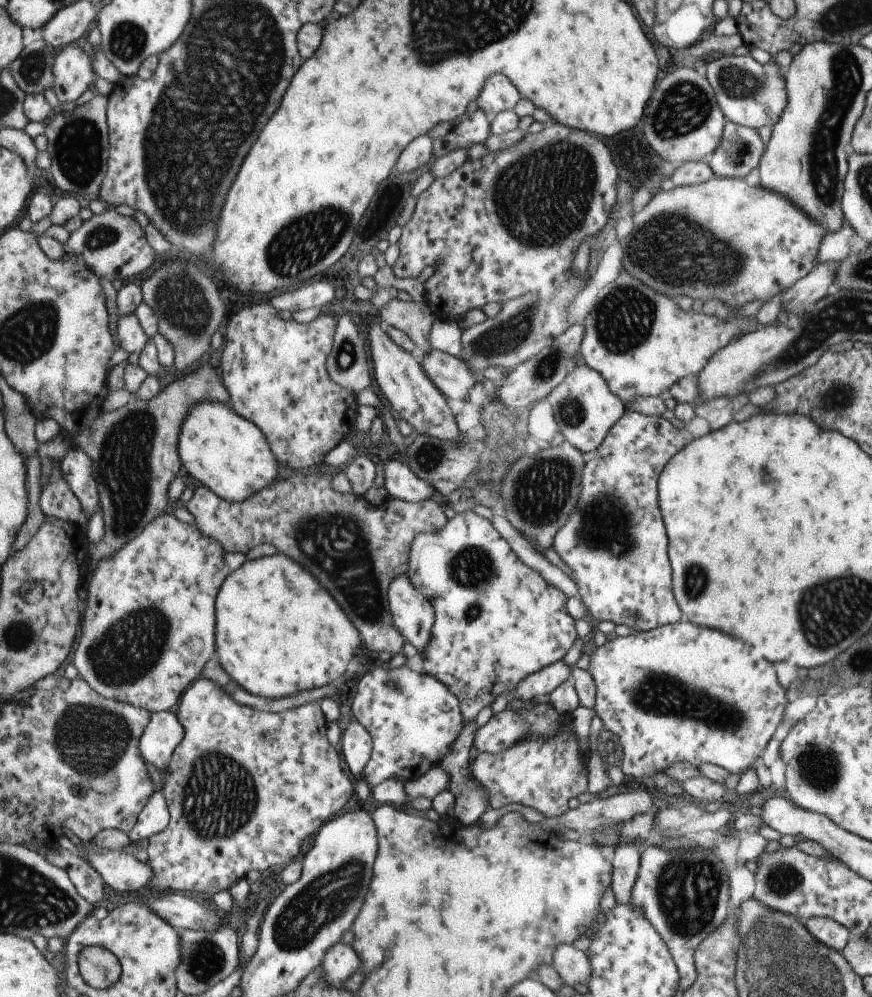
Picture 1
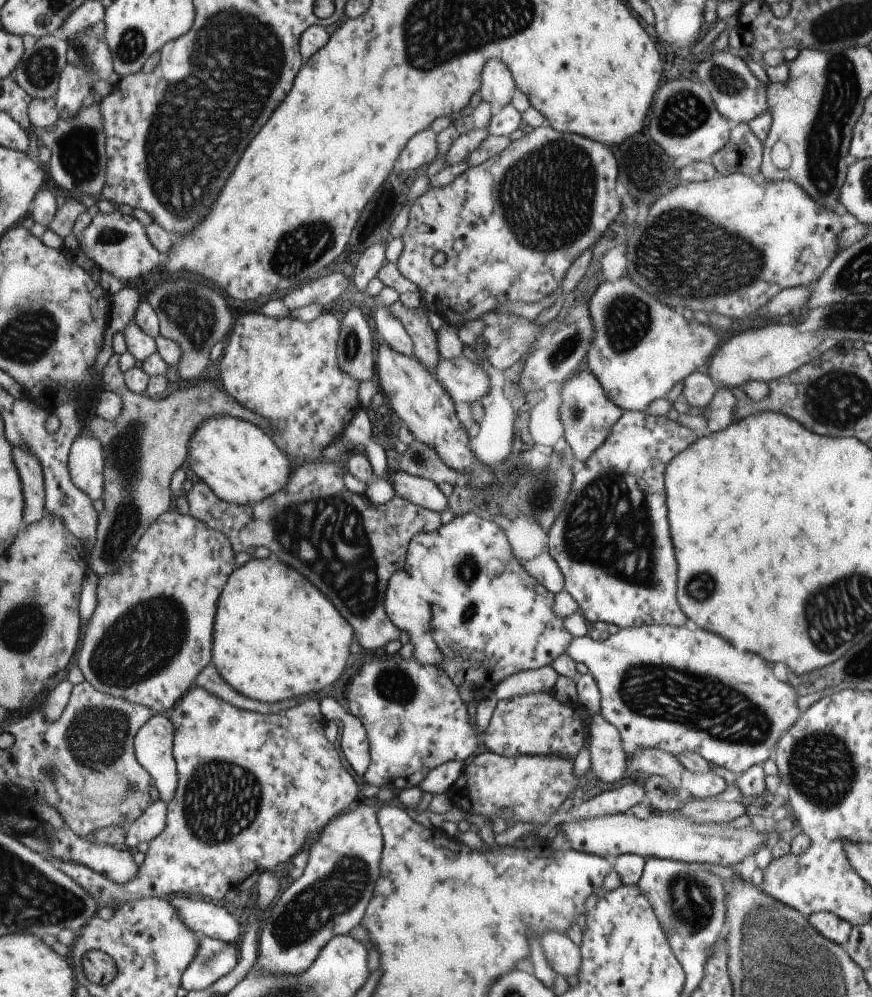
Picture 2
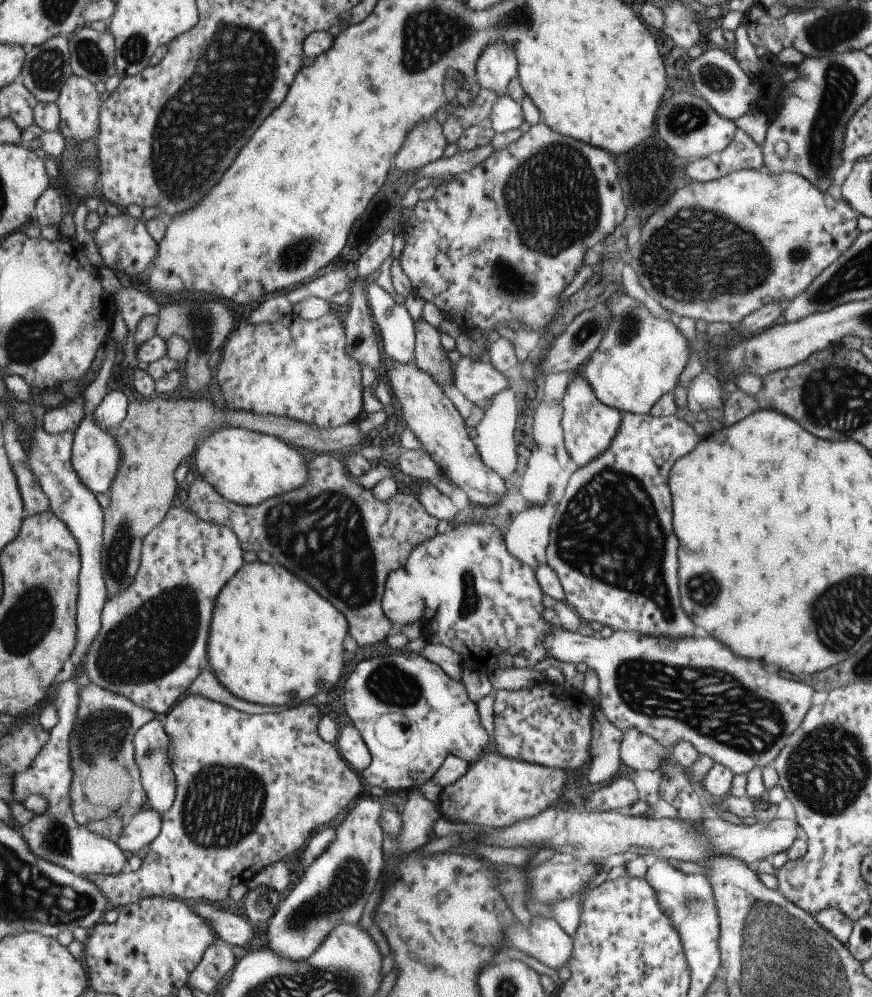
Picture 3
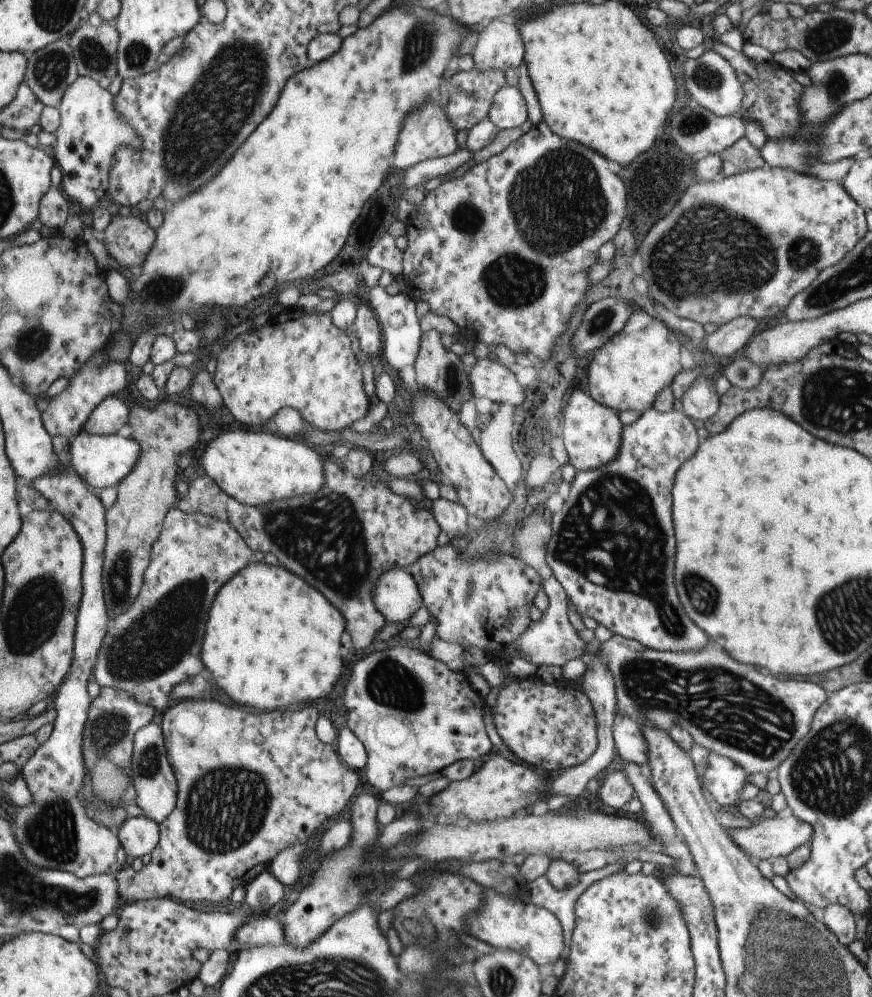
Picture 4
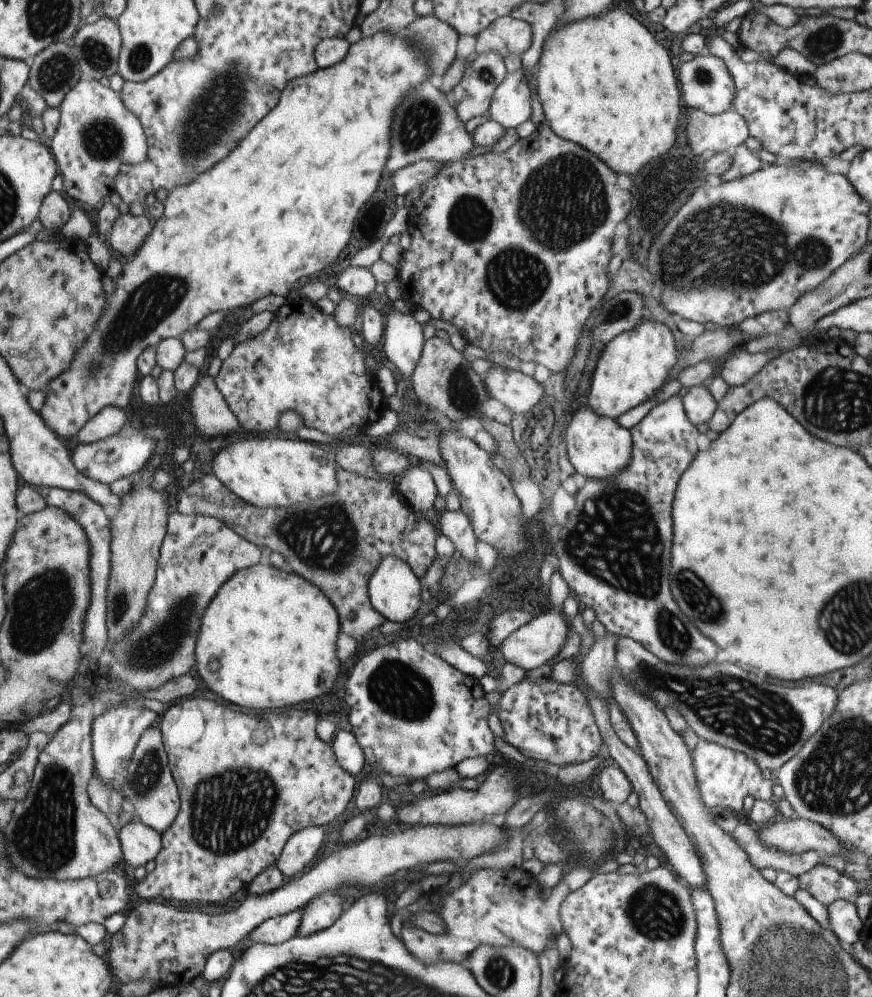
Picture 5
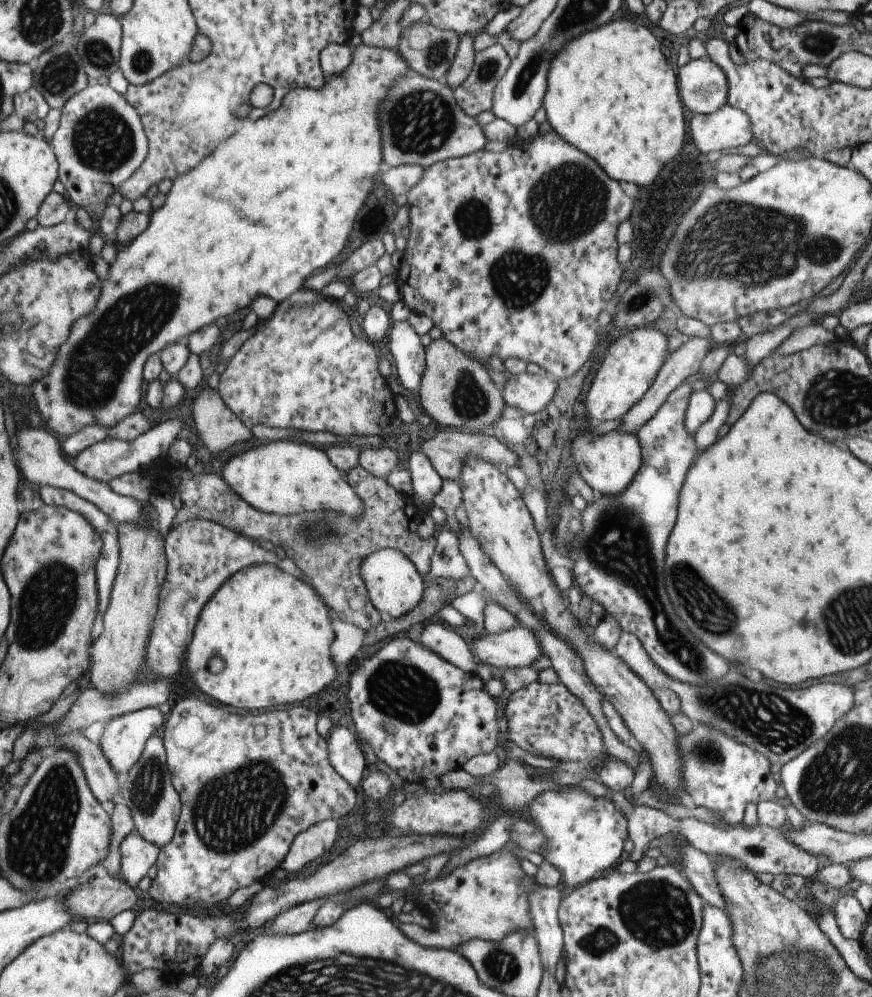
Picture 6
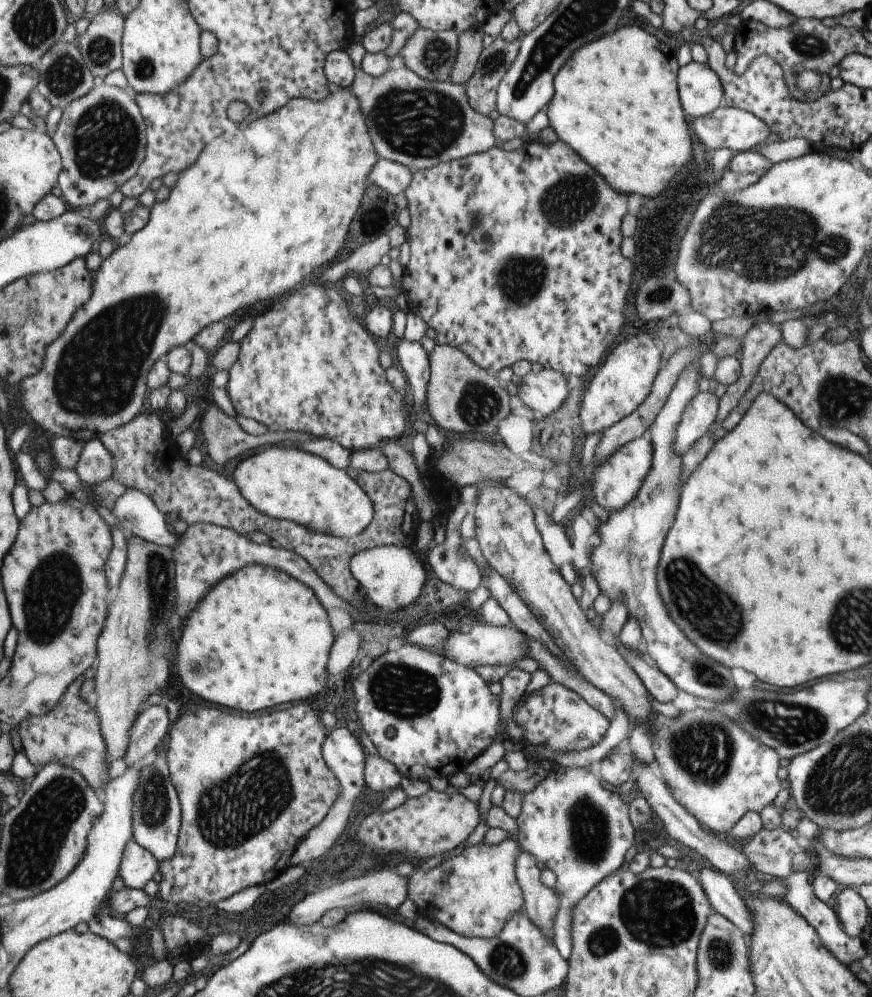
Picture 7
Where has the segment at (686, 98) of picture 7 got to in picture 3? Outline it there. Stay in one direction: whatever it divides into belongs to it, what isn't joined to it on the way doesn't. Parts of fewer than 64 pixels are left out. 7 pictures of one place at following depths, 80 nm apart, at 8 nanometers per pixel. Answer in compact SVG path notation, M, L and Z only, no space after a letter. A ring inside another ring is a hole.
M715 48L701 53L698 57L691 59L688 65L689 76L692 86L701 98L707 102L720 117L735 121L739 116L747 114L756 106L757 84L752 83L745 72L737 65L737 61L731 50Z

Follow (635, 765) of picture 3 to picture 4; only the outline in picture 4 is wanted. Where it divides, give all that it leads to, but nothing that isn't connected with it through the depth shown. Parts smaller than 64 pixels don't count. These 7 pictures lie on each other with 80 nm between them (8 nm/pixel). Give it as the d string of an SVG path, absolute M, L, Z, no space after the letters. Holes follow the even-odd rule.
M615 717L612 737L616 759L641 766L648 762L648 748L639 724L631 717Z

